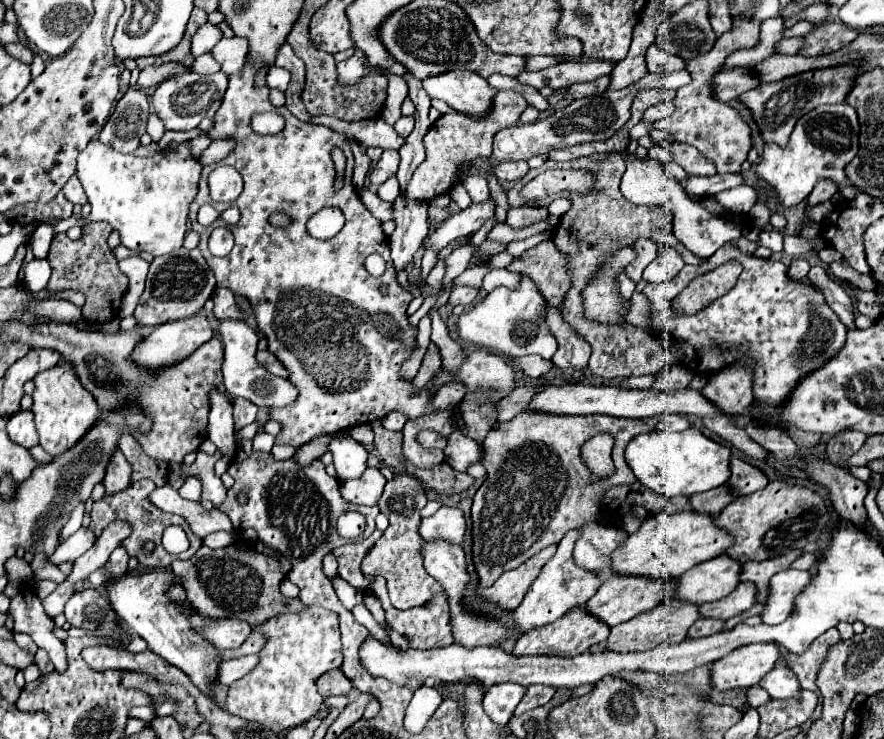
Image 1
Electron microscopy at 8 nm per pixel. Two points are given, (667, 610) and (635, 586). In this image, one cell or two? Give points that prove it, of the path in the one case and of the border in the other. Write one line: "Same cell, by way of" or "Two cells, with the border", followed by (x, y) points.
Two cells, with the border (611, 628), (632, 620), (640, 615), (640, 613), (645, 613), (659, 605), (662, 601), (673, 599), (674, 597)

